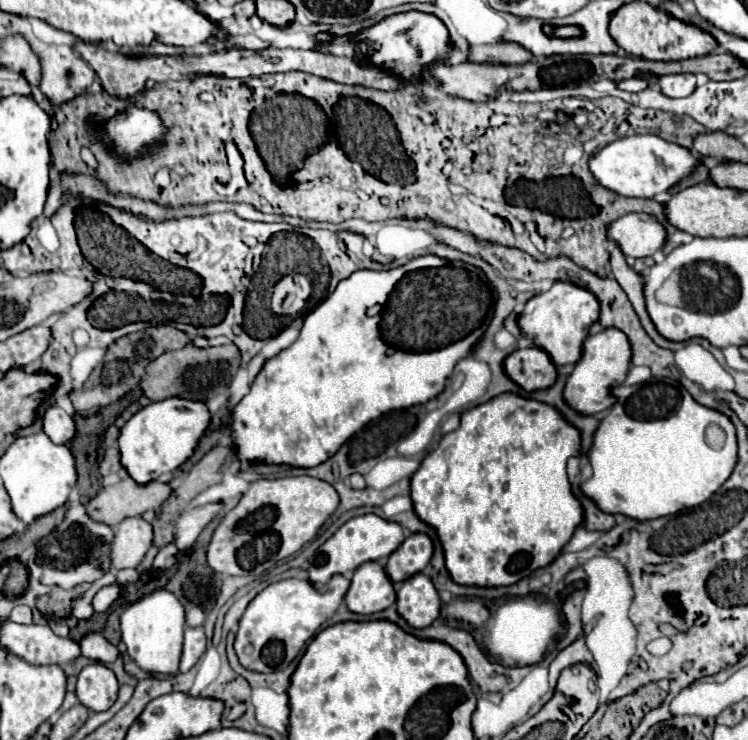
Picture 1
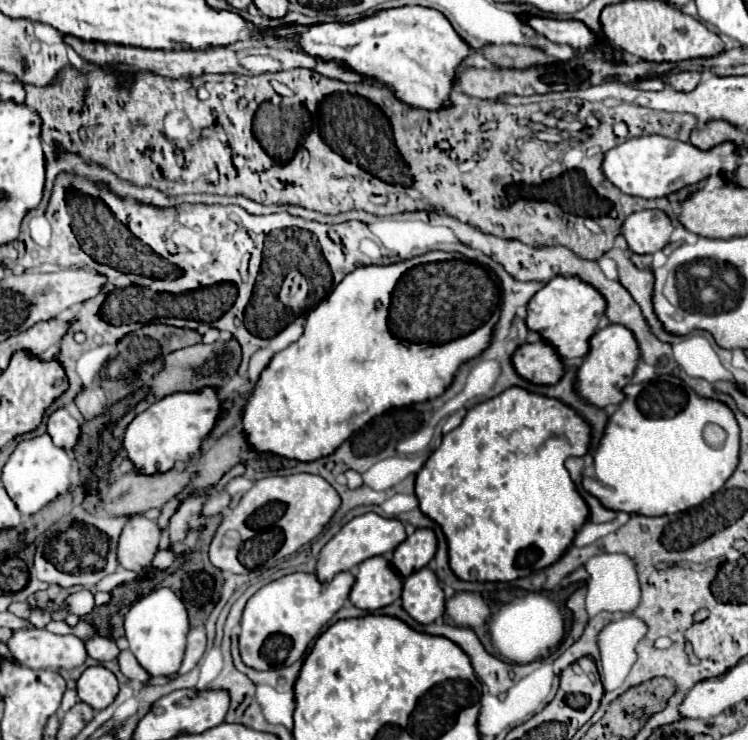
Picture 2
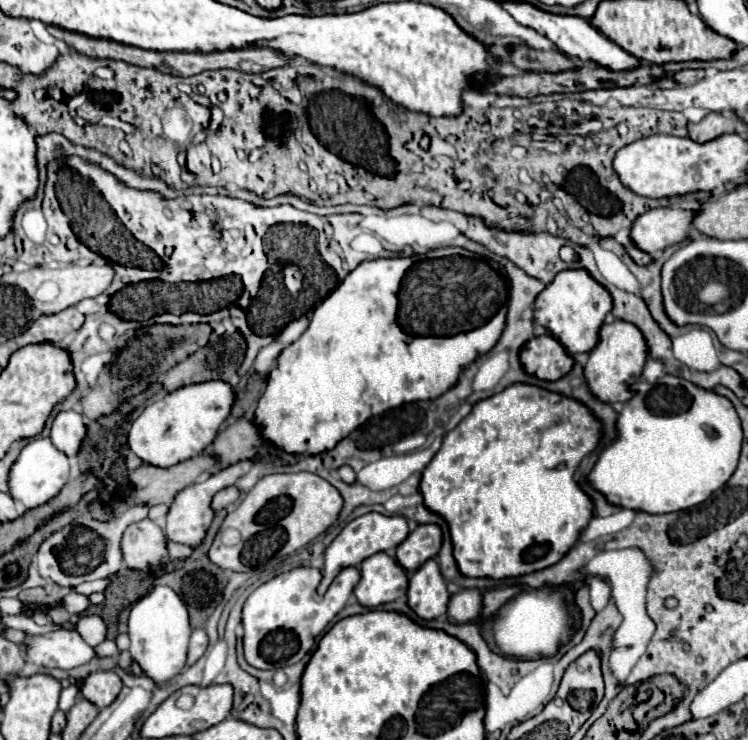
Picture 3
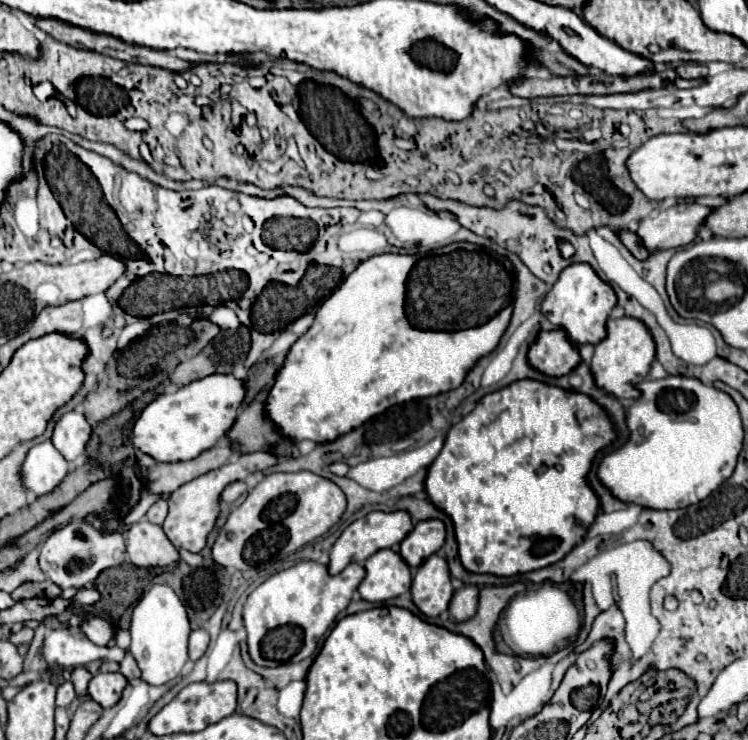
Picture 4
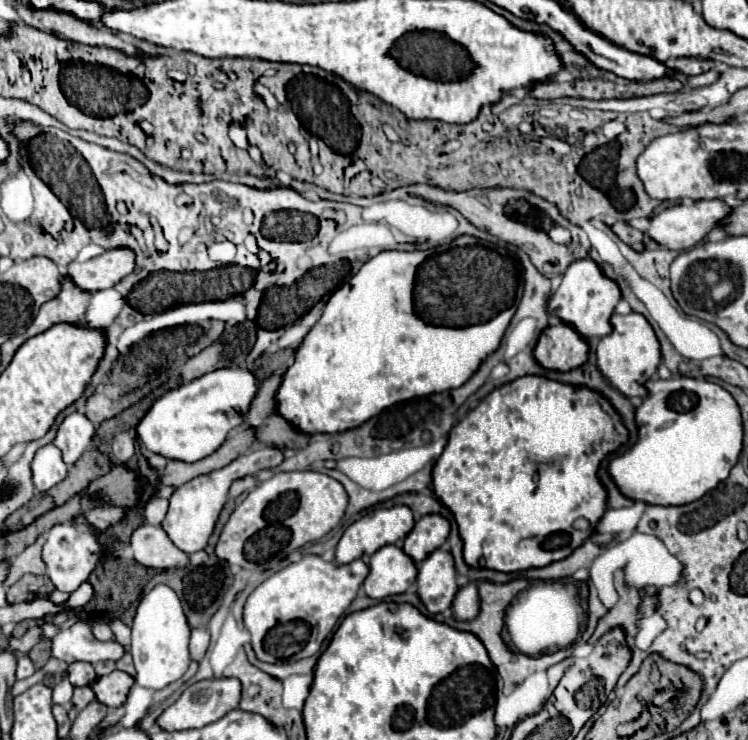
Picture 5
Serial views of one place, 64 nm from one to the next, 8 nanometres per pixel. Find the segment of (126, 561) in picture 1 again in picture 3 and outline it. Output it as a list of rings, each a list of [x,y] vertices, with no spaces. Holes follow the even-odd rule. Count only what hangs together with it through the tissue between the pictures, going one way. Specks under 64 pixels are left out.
[[[148,518],[126,528],[122,538],[122,554],[126,566],[132,570],[148,570],[170,562],[166,536],[162,528]]]

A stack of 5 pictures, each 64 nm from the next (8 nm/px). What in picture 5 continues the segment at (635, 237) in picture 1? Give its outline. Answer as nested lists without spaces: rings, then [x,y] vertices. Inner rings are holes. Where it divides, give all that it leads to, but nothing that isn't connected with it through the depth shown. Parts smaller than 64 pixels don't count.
[[[698,200],[698,202],[678,204],[678,206],[666,208],[664,212],[660,212],[658,216],[652,218],[652,226],[648,230],[648,236],[652,240],[656,240],[658,244],[662,244],[664,248],[690,250],[700,240],[704,240],[710,230],[714,230],[716,226],[720,226],[720,222],[726,216],[730,216],[730,212],[732,212],[732,206],[728,206],[724,200]]]

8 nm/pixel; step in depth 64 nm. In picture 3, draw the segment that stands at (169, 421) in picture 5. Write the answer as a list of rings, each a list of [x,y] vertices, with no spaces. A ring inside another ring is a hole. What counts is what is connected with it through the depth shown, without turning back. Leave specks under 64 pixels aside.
[[[208,380],[178,388],[176,392],[170,392],[146,406],[144,412],[132,422],[128,434],[130,450],[138,454],[146,464],[162,468],[188,460],[212,444],[220,426],[230,416],[234,398],[234,388],[224,380]]]

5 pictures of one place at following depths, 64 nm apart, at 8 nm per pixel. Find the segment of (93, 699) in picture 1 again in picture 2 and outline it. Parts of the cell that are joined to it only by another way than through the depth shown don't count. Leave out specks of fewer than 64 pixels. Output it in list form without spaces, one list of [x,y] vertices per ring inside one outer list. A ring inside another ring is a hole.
[[[92,666],[84,670],[78,680],[78,696],[94,710],[104,710],[114,702],[118,694],[118,680],[116,676],[106,670],[104,666]]]

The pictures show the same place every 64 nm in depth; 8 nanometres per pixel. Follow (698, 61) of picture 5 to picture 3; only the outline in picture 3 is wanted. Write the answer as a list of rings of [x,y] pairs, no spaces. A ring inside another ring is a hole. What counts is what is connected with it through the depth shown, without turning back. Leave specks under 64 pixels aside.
[[[702,68],[700,70],[680,70],[674,78],[680,84],[694,84],[694,82],[698,82],[698,80],[704,78],[704,70]]]

